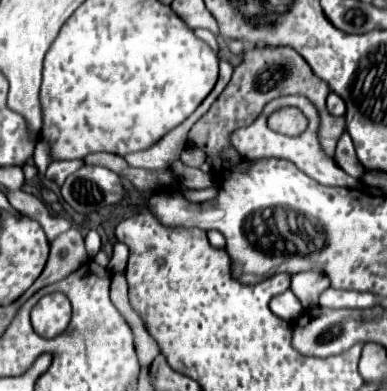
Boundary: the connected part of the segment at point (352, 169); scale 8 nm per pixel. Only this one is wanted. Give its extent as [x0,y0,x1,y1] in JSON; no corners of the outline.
[334,133,364,179]

